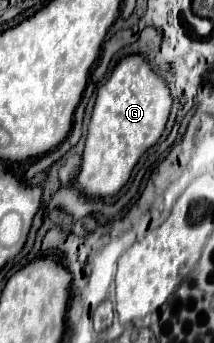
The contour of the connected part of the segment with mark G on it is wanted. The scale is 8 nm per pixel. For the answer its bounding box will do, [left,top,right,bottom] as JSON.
[78,54,170,198]

